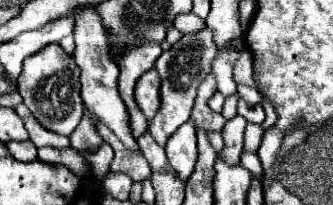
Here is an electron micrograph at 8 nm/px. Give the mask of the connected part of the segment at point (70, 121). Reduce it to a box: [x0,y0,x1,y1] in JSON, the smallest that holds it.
[18,42,84,136]

